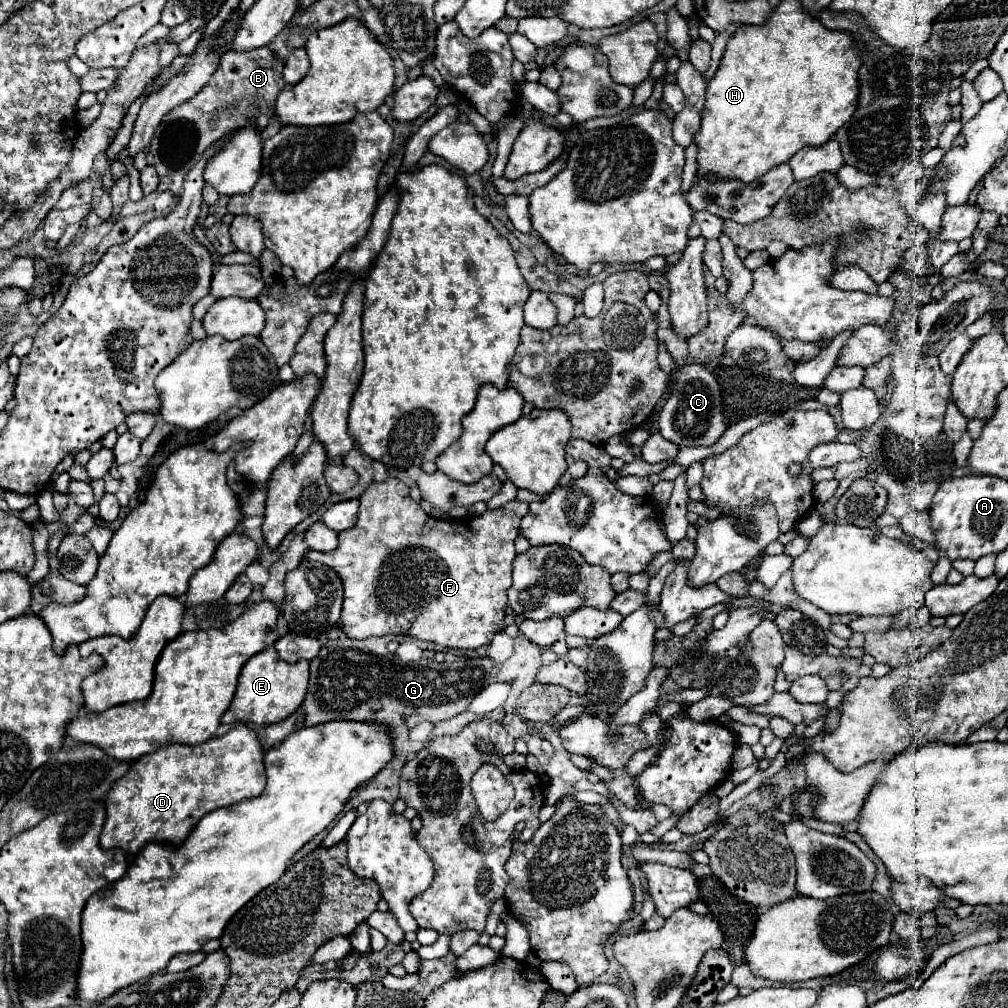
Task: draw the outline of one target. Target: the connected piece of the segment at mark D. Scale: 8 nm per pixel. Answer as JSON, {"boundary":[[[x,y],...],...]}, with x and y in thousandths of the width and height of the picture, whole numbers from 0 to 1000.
{"boundary":[[[234,718],[226,728],[210,732],[198,740],[185,738],[165,738],[151,748],[139,750],[125,770],[113,778],[105,794],[105,817],[99,829],[101,841],[121,841],[127,847],[135,847],[147,835],[171,835],[179,837],[196,817],[196,813],[216,802],[226,802],[242,794],[254,792],[264,780],[264,760],[262,744],[258,732],[246,718]]]}

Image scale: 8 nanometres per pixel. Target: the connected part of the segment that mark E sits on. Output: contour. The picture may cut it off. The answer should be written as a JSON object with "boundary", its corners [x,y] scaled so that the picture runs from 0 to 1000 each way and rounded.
{"boundary":[[[264,643],[256,649],[252,649],[240,663],[238,673],[236,673],[236,683],[234,688],[230,692],[228,702],[224,704],[224,708],[220,710],[220,718],[232,718],[232,716],[254,716],[254,718],[272,718],[282,714],[284,710],[288,710],[302,694],[306,683],[306,655],[296,655],[294,659],[286,659],[282,655],[278,655],[278,651],[274,649],[272,643]]]}

